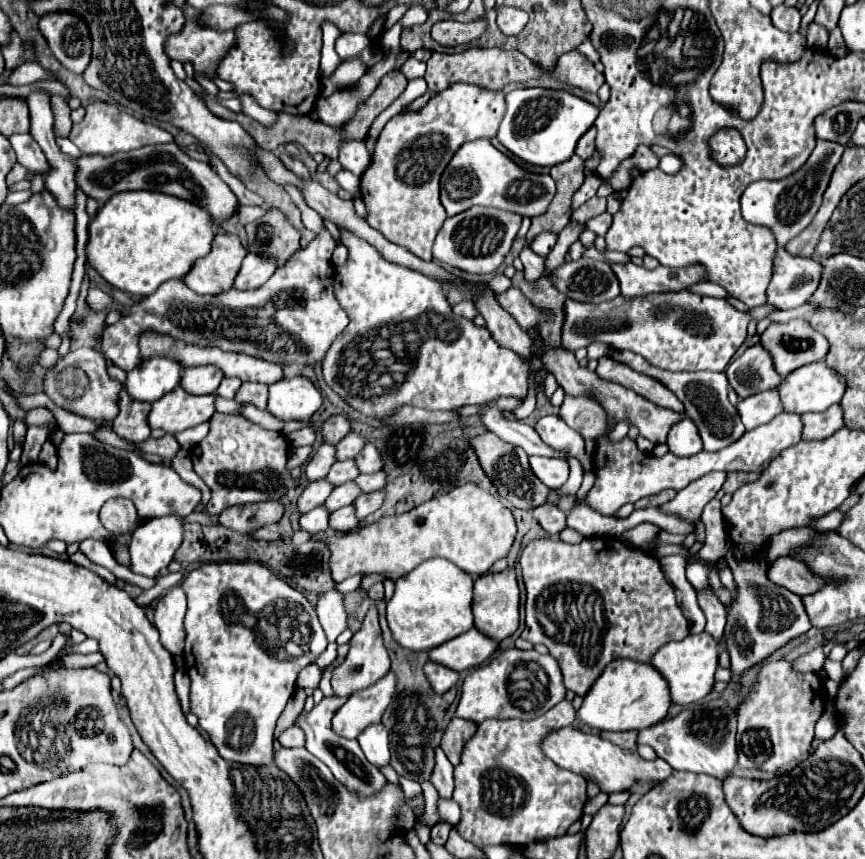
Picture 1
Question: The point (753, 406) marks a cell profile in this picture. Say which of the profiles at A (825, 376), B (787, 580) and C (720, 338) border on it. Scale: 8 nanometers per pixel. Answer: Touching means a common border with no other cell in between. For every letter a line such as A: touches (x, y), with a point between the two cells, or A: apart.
A: touches (780, 399)
B: apart
C: apart

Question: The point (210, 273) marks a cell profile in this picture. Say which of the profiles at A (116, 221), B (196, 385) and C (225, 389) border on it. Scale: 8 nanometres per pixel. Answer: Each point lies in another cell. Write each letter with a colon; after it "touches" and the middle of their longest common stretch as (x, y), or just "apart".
A: touches (201, 256)
B: apart
C: apart

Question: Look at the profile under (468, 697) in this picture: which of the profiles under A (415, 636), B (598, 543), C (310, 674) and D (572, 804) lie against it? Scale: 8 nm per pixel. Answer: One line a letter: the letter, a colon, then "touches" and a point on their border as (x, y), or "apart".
A: apart
B: touches (559, 669)
C: apart
D: touches (522, 719)

